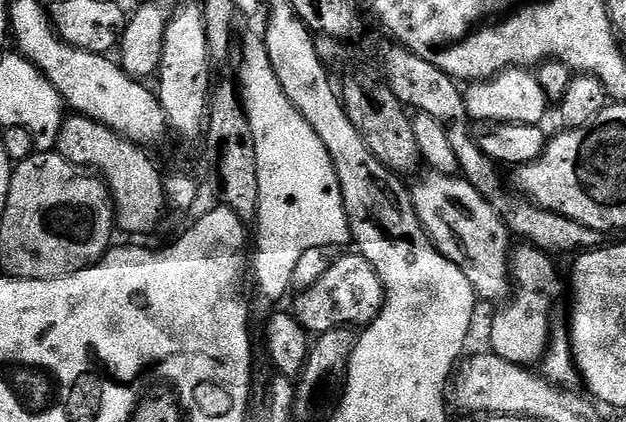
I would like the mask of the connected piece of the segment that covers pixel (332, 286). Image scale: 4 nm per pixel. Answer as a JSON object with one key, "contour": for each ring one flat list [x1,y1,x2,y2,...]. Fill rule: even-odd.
{"contour":[[359,253,334,258,331,269,311,285,311,289,300,292,291,306,292,314,306,332,314,336,334,331,337,327,361,329,376,319,385,304,385,290,379,281,379,273]]}

